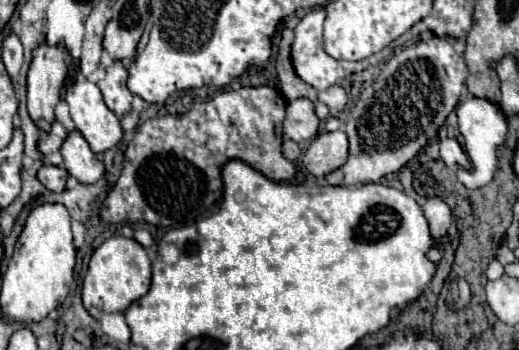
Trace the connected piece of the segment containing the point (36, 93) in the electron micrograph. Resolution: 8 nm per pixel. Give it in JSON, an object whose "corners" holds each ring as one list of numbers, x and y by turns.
{"corners":[[40,45,34,51,34,59,28,71,28,113,42,135,50,131,50,123,56,119,54,107,60,101,64,77,64,51,60,47]]}

